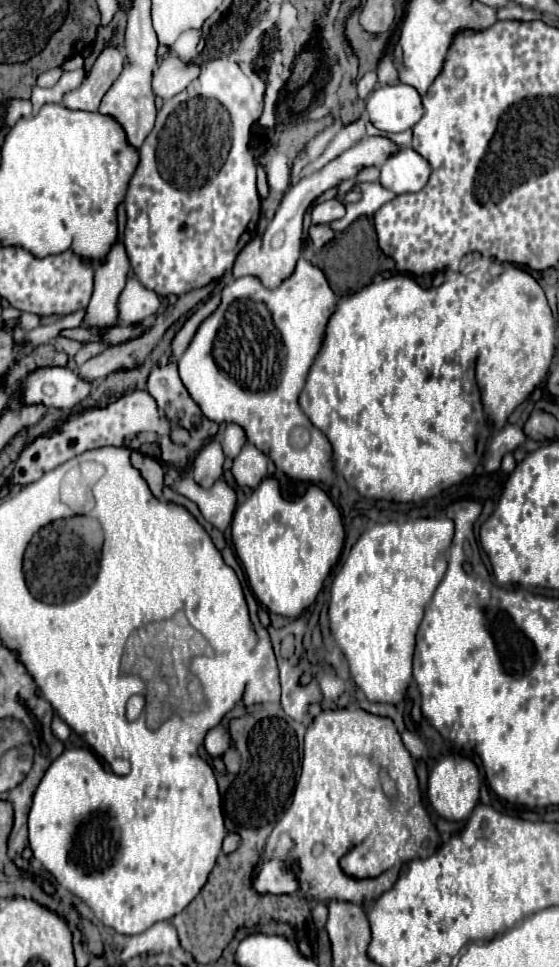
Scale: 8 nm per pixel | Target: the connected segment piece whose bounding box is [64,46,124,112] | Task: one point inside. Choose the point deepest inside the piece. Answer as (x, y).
(109, 64)

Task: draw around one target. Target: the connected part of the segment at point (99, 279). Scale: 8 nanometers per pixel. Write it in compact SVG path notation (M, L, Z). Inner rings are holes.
M124 206L118 208L118 230L120 238L112 246L106 262L96 266L94 274L94 294L88 304L88 320L84 320L86 326L96 324L116 324L118 322L118 296L126 284L128 278L128 256L122 246L122 232L124 232Z

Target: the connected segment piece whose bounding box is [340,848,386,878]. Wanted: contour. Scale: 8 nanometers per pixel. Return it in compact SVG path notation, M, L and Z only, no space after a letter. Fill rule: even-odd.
M352 848L342 860L342 870L348 874L348 876L356 876L356 878L370 878L370 876L378 876L386 866L378 864L378 866L368 866L368 864L362 864L360 862L362 858L362 850L360 848Z

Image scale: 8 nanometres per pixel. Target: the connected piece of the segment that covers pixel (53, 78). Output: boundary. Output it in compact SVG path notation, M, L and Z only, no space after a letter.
M52 68L52 70L46 70L46 72L42 72L42 74L38 76L38 86L48 88L48 86L56 84L60 76L62 76L62 68Z

